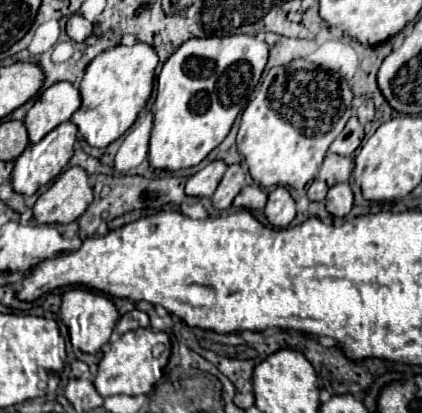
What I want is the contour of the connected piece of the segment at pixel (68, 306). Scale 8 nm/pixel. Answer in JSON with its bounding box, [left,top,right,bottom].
[59,288,119,354]

